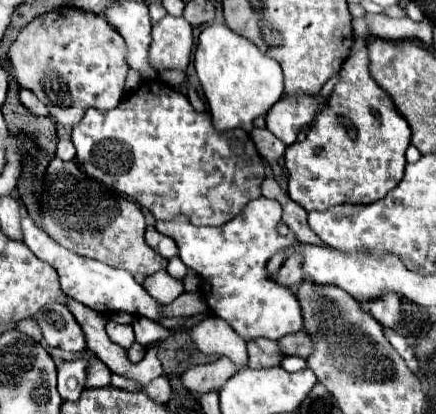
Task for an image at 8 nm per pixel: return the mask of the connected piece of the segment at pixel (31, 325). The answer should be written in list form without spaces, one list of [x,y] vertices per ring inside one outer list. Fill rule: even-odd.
[[[35,318],[23,320],[23,322],[17,326],[17,330],[19,330],[19,332],[21,332],[21,330],[23,330],[23,332],[27,332],[27,334],[29,334],[33,340],[37,340],[39,343],[43,338],[41,330],[39,330],[39,326],[37,326],[37,320],[35,320]]]

